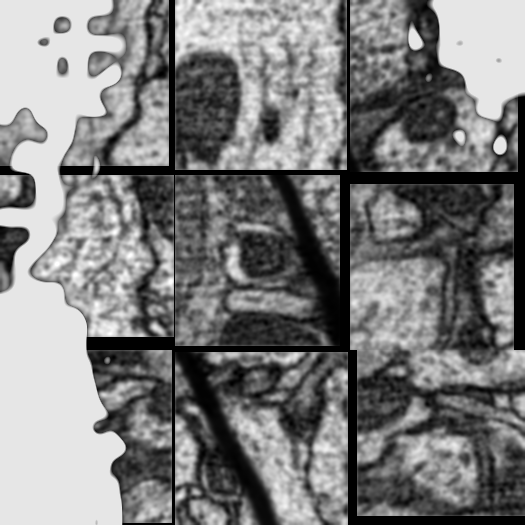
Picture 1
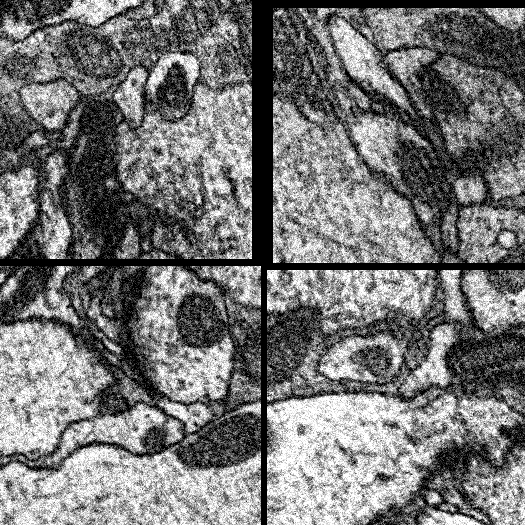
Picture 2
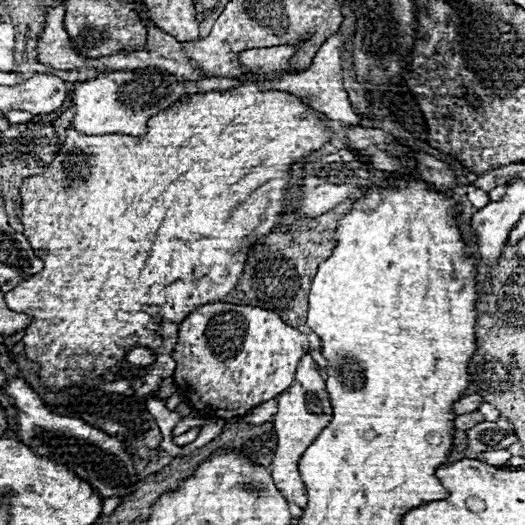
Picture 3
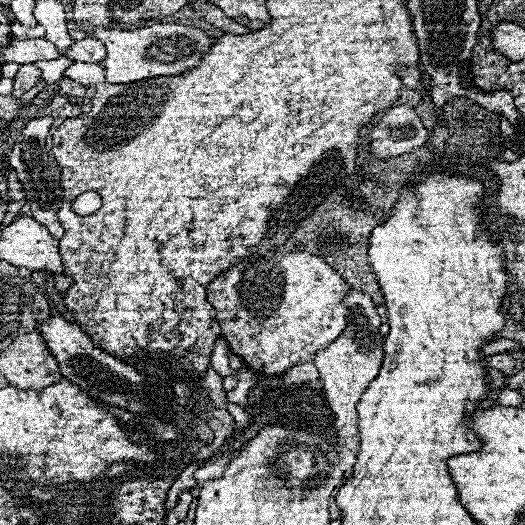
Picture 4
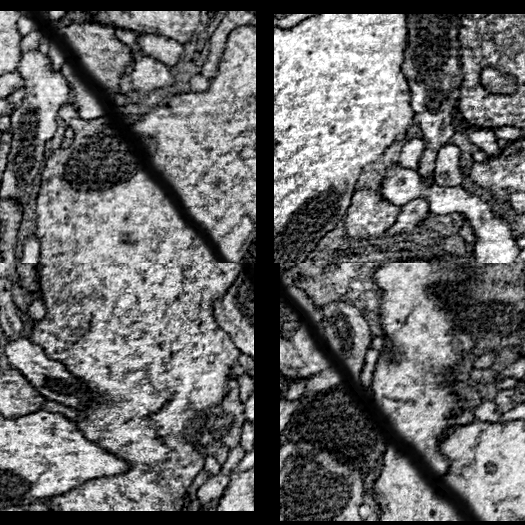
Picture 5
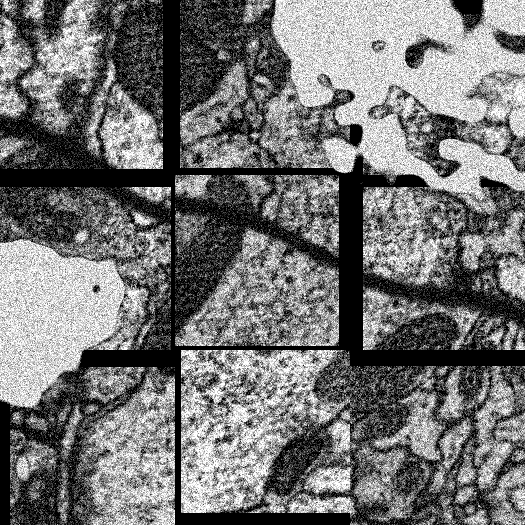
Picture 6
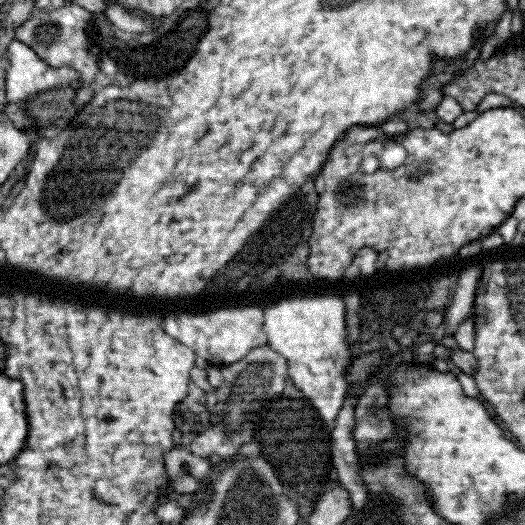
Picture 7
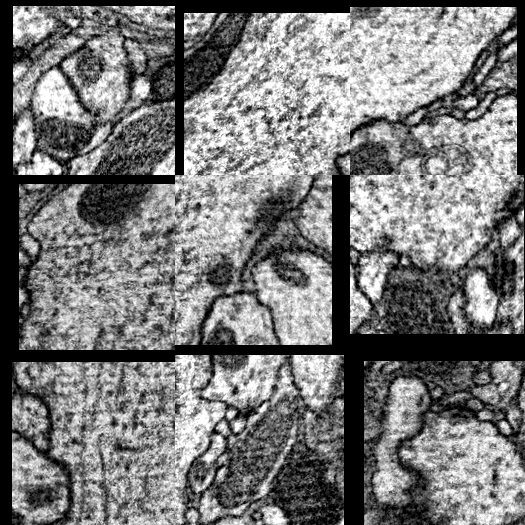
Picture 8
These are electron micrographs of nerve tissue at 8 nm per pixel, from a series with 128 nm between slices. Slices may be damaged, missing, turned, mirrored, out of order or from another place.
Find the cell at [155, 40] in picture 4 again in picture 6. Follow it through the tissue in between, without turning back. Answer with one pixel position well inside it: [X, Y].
[409, 420]

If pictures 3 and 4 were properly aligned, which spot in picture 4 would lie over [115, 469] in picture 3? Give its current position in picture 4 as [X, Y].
[174, 414]

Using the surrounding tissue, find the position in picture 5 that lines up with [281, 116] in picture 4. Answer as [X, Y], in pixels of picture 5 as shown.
[244, 174]

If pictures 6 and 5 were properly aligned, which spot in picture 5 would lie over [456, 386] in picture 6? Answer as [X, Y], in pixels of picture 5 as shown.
[43, 126]

